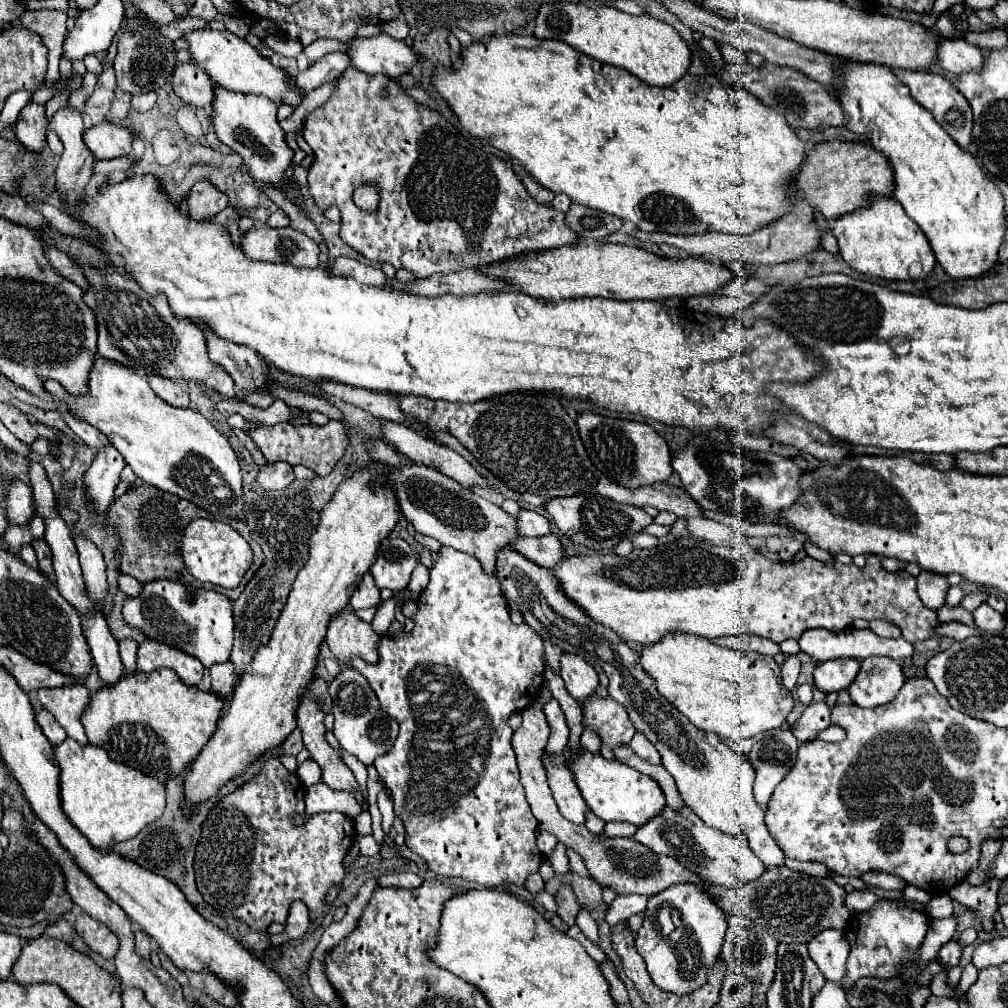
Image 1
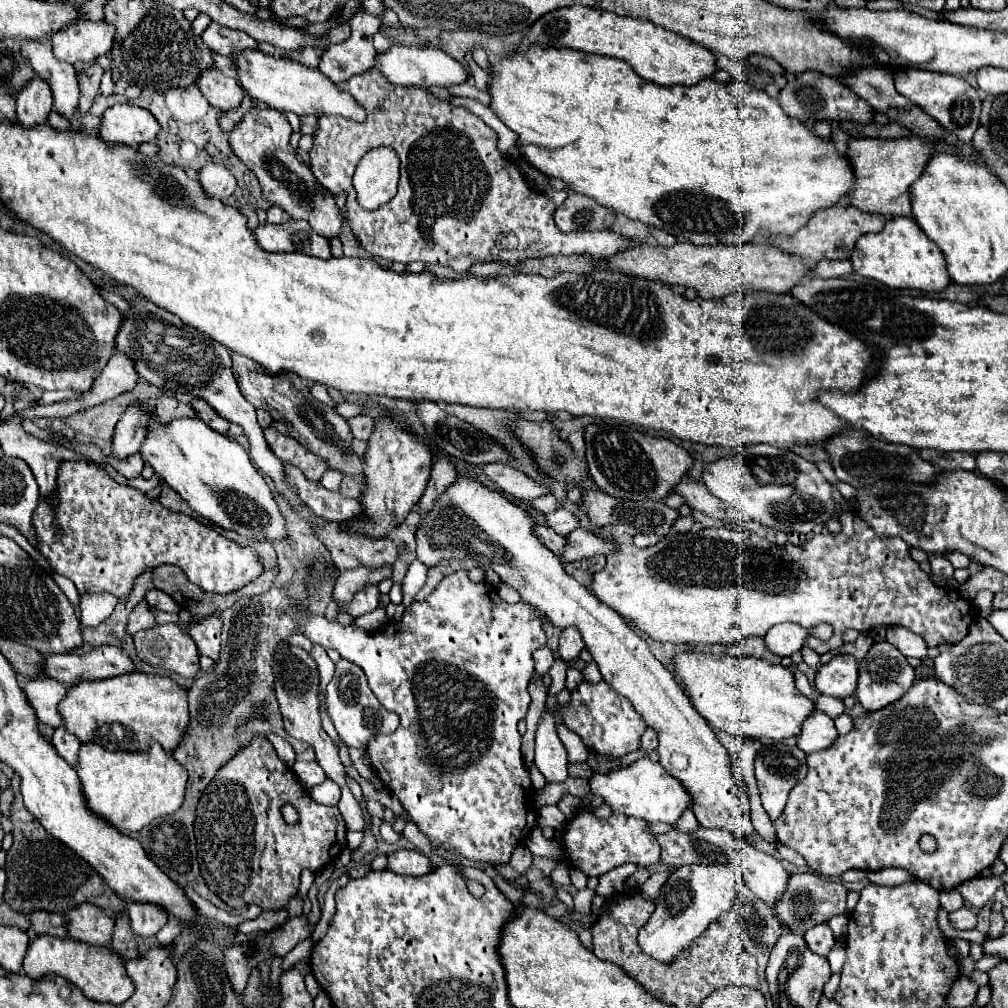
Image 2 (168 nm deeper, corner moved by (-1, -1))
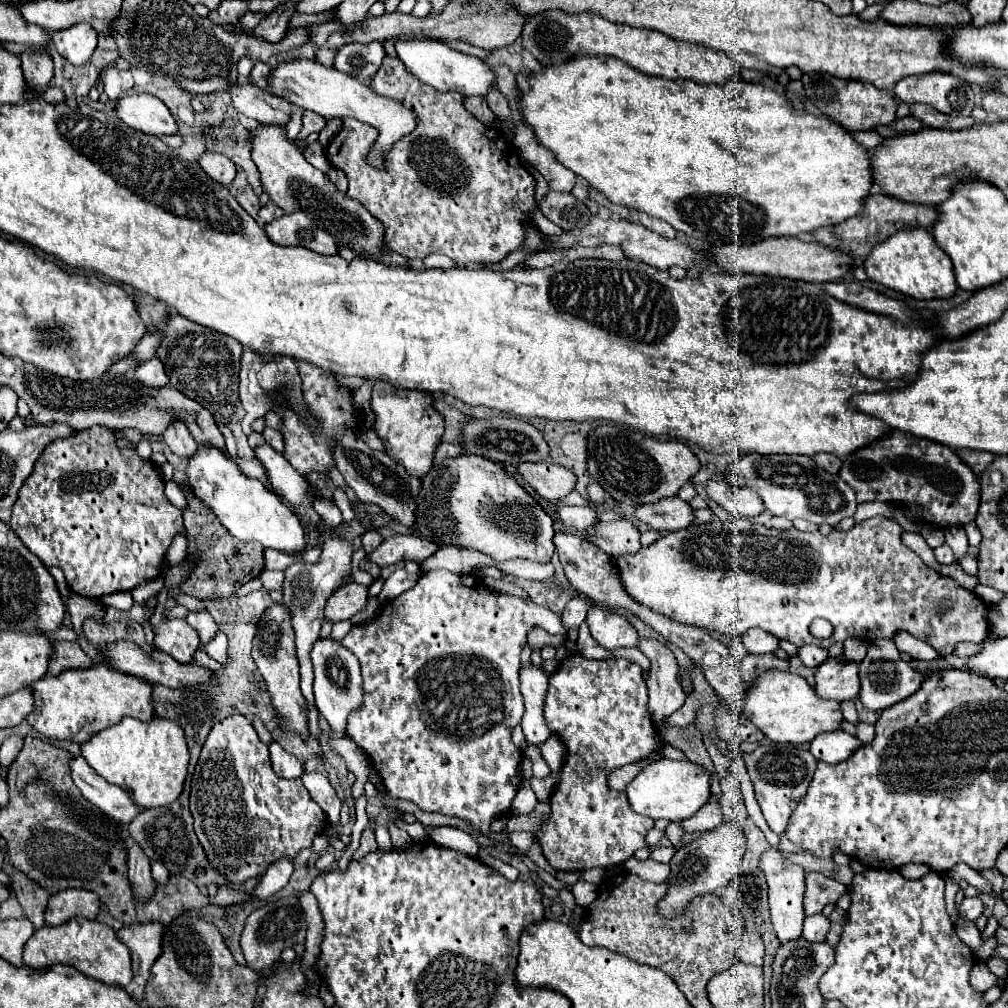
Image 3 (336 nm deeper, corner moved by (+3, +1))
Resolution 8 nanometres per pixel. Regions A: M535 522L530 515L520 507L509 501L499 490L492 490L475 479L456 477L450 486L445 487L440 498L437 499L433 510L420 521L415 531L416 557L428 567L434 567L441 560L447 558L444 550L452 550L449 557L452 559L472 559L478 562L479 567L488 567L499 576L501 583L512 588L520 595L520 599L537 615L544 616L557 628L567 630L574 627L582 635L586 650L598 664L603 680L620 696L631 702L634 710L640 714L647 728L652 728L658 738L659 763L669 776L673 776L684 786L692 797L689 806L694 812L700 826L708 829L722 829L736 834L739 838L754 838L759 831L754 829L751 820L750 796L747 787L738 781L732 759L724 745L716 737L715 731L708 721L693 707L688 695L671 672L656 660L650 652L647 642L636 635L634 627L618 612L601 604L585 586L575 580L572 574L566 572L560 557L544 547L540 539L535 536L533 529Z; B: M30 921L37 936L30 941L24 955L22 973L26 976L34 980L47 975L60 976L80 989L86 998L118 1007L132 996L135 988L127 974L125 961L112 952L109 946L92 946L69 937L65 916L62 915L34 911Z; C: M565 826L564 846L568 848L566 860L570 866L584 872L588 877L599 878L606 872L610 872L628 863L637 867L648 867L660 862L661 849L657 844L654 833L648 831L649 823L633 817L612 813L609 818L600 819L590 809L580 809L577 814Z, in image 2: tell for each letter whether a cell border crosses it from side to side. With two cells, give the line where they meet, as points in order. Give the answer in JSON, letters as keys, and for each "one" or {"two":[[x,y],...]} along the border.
{"A":"one","B":{"two":[[37,935],[48,934],[56,937],[68,937]]},"C":"one"}

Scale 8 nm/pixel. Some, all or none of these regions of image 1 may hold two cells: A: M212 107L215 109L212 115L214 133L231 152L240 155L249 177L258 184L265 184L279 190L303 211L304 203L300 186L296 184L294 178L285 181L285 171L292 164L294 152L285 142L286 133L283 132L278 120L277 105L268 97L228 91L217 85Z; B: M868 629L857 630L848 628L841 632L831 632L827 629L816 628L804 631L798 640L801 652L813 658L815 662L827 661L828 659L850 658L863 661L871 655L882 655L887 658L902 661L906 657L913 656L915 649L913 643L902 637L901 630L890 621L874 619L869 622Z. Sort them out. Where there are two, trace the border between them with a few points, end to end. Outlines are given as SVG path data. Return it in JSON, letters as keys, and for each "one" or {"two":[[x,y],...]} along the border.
{"A":"one","B":{"two":[[868,628],[886,638],[901,636]]}}

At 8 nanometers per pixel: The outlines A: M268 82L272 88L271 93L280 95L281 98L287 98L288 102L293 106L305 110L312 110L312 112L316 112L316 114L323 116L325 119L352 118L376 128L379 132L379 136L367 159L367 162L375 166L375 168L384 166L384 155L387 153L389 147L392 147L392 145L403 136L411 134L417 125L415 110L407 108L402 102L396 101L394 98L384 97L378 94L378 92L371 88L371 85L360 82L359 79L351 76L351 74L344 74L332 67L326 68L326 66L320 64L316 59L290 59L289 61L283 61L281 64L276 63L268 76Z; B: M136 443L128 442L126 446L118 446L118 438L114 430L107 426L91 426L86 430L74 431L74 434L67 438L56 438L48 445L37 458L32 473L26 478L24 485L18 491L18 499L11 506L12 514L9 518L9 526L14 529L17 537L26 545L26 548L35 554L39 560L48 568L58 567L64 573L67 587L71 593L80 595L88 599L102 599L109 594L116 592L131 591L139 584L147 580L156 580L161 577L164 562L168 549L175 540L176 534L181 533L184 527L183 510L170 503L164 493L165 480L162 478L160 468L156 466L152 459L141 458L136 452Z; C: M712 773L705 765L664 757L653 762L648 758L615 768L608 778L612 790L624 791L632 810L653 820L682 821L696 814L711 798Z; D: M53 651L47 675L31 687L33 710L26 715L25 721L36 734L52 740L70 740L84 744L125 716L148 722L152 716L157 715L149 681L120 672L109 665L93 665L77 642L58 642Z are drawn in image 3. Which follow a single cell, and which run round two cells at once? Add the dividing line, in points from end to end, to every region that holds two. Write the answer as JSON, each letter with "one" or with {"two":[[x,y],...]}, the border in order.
{"A":"one","B":"one","C":{"two":[[652,762],[625,787],[625,791]]},"D":{"two":[[92,665],[83,668],[64,669],[56,675],[46,675]]}}

